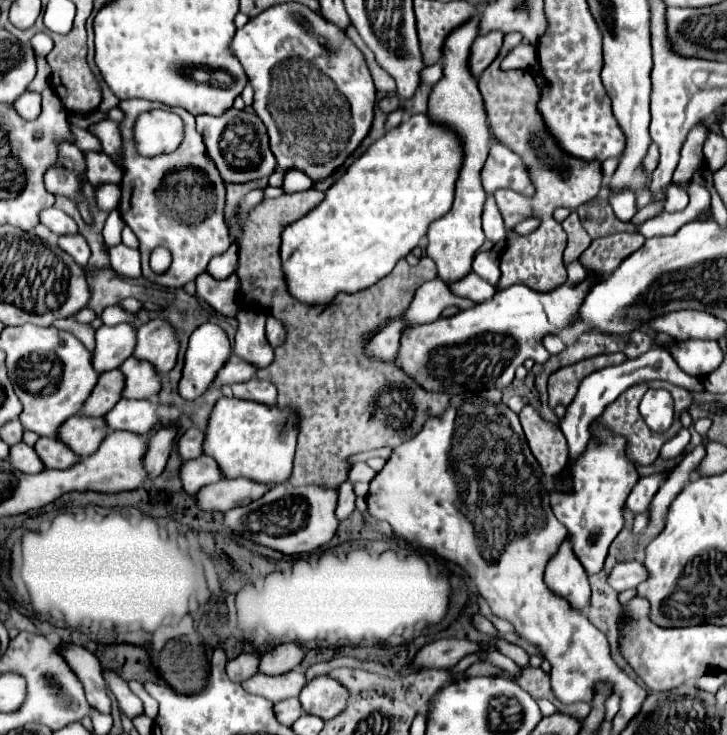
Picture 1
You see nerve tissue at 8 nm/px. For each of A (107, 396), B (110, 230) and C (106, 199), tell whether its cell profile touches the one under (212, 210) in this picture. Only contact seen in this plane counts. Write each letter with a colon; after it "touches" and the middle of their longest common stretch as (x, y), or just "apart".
A: apart
B: touches (121, 216)
C: touches (121, 195)

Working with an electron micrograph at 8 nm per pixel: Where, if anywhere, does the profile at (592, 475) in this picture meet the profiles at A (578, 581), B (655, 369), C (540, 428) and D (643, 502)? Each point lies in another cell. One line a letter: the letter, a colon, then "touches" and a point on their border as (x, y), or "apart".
A: touches (576, 555)
B: touches (587, 443)
C: touches (561, 471)
D: touches (630, 492)

